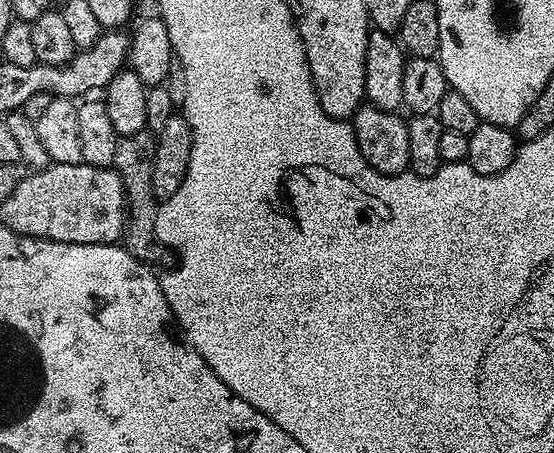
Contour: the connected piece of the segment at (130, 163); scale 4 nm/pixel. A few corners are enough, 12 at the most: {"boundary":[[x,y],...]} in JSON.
{"boundary":[[156,136],[118,140],[112,168],[127,198],[124,248],[146,263],[167,256],[155,235]]}

